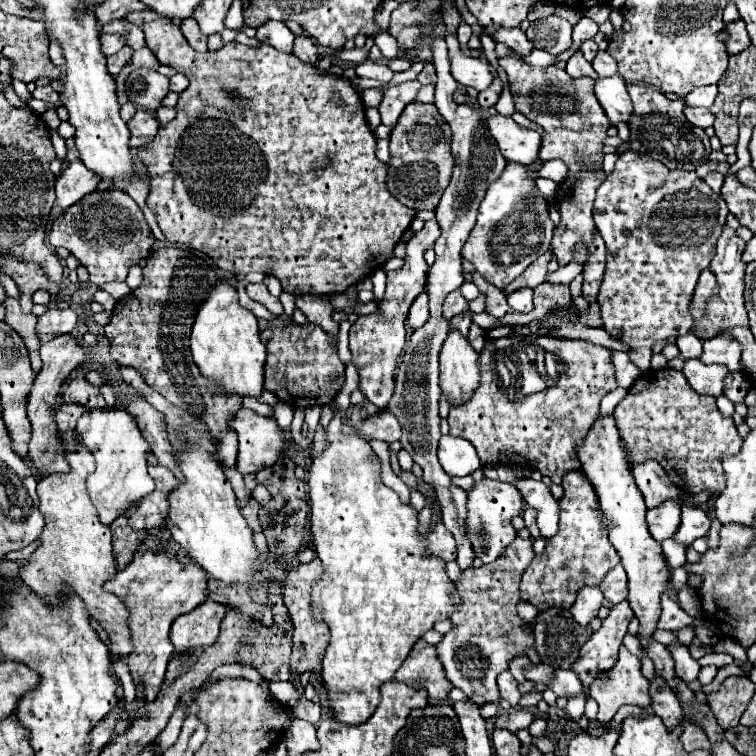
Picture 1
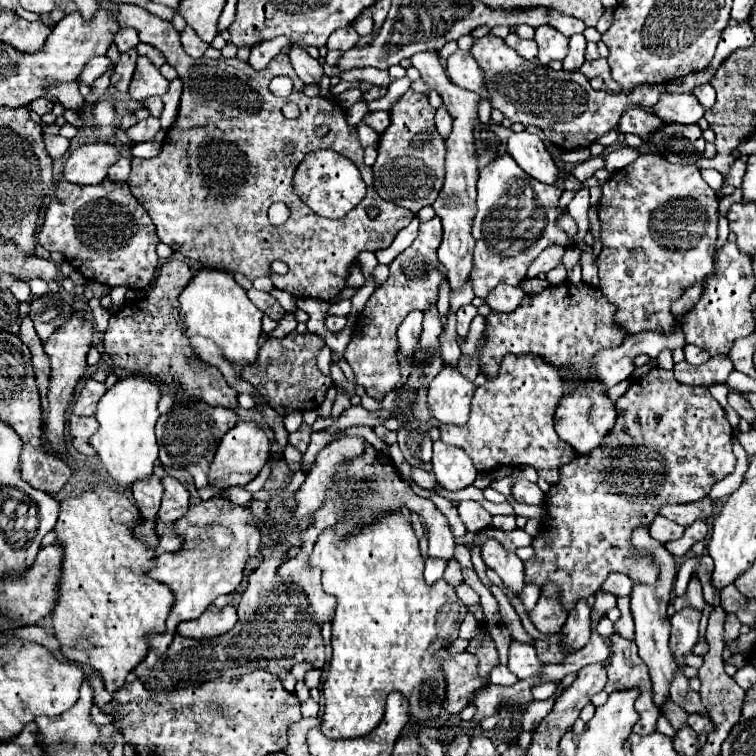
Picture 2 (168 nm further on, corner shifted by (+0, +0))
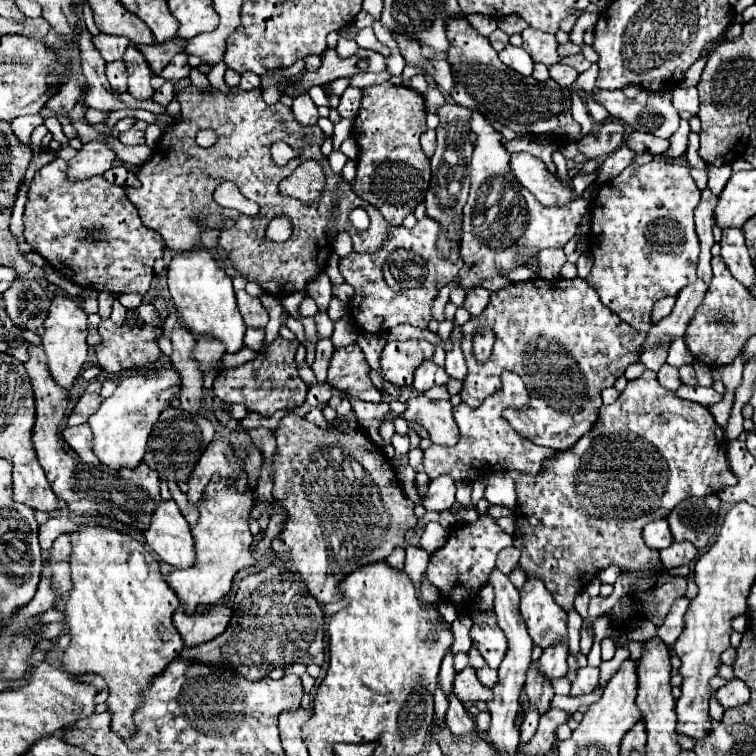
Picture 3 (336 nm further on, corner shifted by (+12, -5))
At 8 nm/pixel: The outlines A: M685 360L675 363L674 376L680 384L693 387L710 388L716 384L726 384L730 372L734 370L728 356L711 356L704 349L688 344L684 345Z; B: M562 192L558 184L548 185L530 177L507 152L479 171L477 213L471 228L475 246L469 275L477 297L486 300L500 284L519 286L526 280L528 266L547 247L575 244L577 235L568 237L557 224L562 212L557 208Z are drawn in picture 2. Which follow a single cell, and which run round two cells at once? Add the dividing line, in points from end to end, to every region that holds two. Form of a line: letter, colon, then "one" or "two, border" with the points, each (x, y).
A: two, border (711, 356), (701, 364), (696, 365), (685, 360)
B: one

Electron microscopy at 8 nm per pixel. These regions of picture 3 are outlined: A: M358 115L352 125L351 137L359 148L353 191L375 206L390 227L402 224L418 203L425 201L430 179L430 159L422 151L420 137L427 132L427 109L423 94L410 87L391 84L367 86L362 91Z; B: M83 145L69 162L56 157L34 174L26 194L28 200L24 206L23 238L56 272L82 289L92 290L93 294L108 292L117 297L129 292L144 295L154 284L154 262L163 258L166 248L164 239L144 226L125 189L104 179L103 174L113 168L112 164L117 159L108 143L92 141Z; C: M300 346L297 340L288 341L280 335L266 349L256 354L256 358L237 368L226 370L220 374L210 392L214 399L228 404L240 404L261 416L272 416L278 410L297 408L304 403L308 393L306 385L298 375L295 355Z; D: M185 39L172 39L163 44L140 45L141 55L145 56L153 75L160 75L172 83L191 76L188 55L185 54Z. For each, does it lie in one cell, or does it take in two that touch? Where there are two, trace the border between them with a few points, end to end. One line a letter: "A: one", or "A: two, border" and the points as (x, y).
A: one
B: two, border (68, 162), (66, 174), (73, 180), (83, 179), (92, 175), (102, 175)
C: one
D: two, border (183, 52), (179, 52), (159, 74)

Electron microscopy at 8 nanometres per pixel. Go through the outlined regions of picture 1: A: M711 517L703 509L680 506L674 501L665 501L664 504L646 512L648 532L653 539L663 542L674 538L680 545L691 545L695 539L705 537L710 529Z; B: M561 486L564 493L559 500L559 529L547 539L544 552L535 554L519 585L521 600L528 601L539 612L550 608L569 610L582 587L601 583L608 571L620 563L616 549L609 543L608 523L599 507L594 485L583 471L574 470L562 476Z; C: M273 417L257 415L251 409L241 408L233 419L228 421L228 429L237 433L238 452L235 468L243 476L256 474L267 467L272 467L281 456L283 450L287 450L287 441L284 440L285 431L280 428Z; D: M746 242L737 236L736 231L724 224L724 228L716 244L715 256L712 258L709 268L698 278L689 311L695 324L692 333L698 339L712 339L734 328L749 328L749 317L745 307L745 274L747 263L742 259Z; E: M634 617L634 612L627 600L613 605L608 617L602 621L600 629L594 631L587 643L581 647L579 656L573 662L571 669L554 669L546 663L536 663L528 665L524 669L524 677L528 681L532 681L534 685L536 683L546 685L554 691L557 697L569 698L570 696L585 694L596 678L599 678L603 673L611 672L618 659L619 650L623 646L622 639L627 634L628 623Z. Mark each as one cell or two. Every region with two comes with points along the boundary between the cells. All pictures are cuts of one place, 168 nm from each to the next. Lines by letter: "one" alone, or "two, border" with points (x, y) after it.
A: two, border (681, 506), (680, 522), (673, 537)
B: one
C: one
D: two, border (709, 267), (715, 278), (716, 285), (704, 304), (704, 313), (695, 323)
E: two, border (571, 669), (579, 680), (586, 690)

